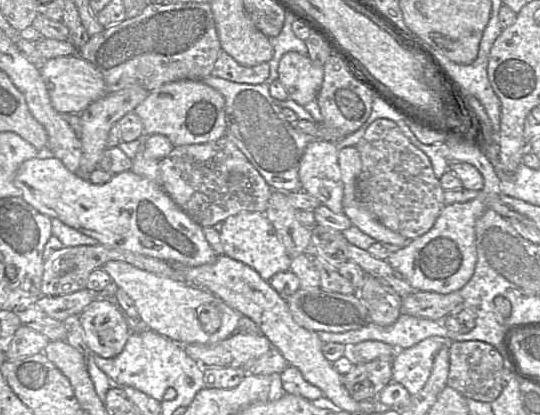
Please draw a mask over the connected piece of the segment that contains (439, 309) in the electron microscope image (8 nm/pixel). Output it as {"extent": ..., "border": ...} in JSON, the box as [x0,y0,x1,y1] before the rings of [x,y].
{"extent":[401,291,463,321],"border":[[[415,291],[402,298],[401,314],[443,321],[462,306],[463,298],[460,293],[440,294],[436,292]]]}

